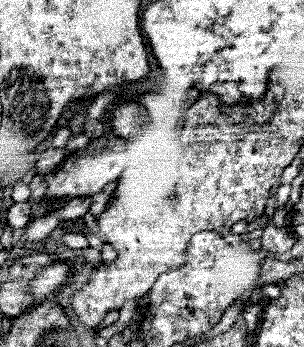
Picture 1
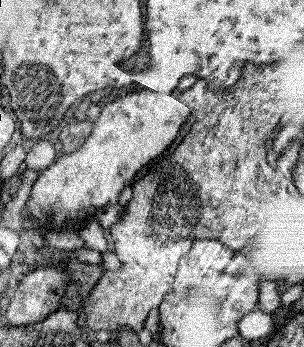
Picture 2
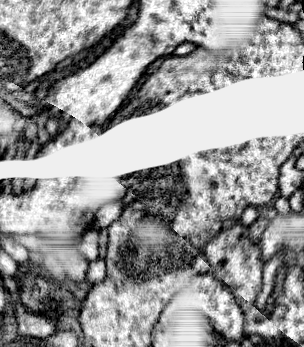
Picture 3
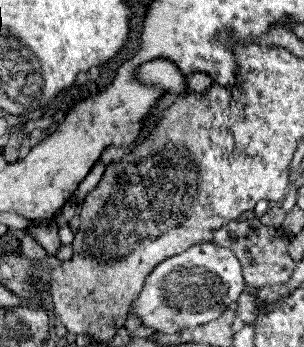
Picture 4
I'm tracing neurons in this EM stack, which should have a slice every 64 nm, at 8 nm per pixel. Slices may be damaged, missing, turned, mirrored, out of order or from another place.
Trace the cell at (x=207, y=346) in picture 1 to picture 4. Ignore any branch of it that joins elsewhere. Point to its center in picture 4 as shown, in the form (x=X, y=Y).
(x=219, y=332)

